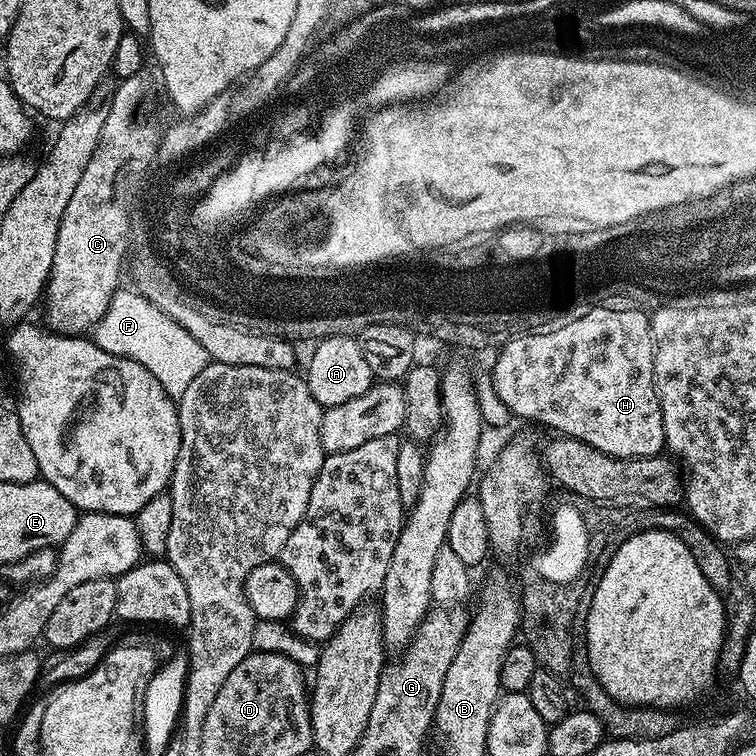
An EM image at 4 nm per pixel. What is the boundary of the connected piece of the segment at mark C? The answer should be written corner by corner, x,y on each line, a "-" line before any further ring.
147,71
133,74
113,87
108,100
106,126
102,126
102,138
94,150
94,158
90,158
82,179
78,181
78,187
66,206
66,214
62,214
62,222
58,226
58,242
54,242
52,273
48,275
48,286
42,300
44,316
52,320
51,331
66,336
87,333
102,318
113,294
121,287
122,272
116,269
116,264
125,265
125,261
120,259
120,252
124,252
124,220
128,220
129,201
137,195
139,184
145,183
144,175
156,160
162,135
159,127
156,129
154,125
136,117
152,92
152,80
148,75

